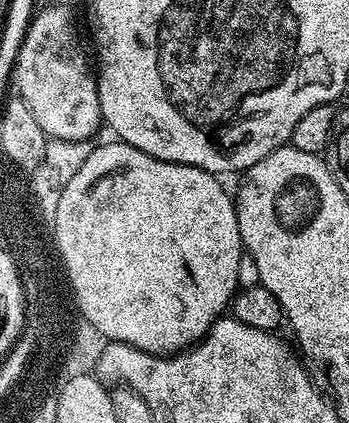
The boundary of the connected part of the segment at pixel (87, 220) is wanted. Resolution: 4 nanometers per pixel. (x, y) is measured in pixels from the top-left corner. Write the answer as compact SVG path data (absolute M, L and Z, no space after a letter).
M122 141L110 142L103 143L100 147L96 146L89 153L89 157L85 157L85 165L81 165L81 169L73 173L73 181L65 185L61 201L57 201L57 209L53 212L56 249L63 259L63 268L71 283L80 316L91 321L107 341L128 343L154 355L170 355L198 343L206 335L207 330L230 308L231 301L235 298L239 287L237 265L241 265L241 257L245 254L237 225L235 200L229 191L215 180L218 178L210 171L203 171L199 167L190 167L184 163L167 163Z

